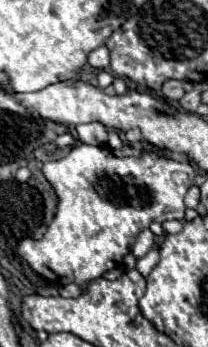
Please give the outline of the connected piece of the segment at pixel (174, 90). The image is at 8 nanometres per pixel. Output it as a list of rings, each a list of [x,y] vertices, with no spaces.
[[[168,79],[168,81],[164,83],[164,87],[162,87],[162,93],[164,93],[166,99],[170,99],[170,101],[178,101],[178,99],[182,99],[182,95],[184,95],[186,91],[190,91],[190,89],[192,89],[192,83],[190,83],[190,81]]]

